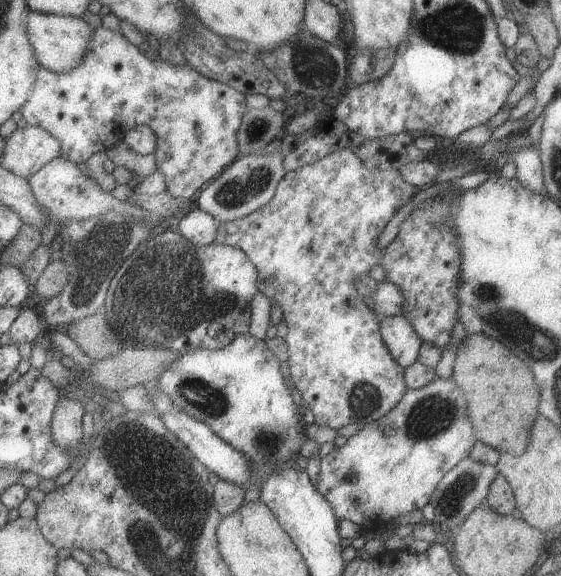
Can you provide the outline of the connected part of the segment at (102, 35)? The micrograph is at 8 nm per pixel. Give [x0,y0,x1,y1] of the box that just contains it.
[19,26,250,199]

